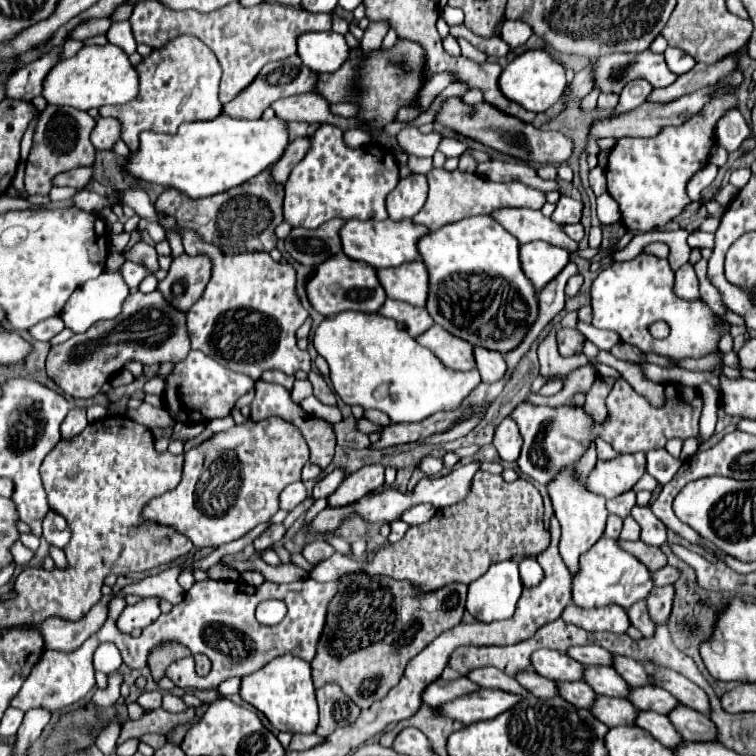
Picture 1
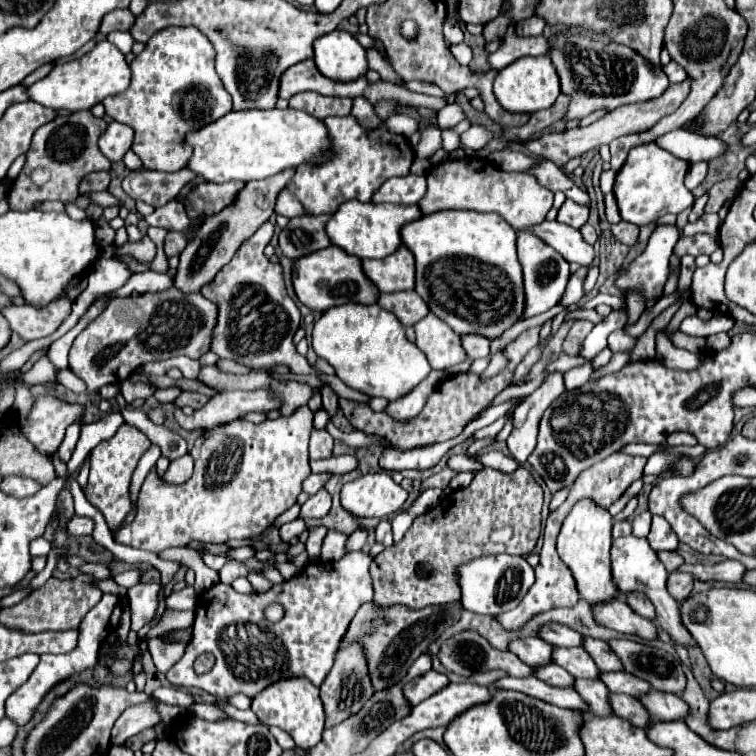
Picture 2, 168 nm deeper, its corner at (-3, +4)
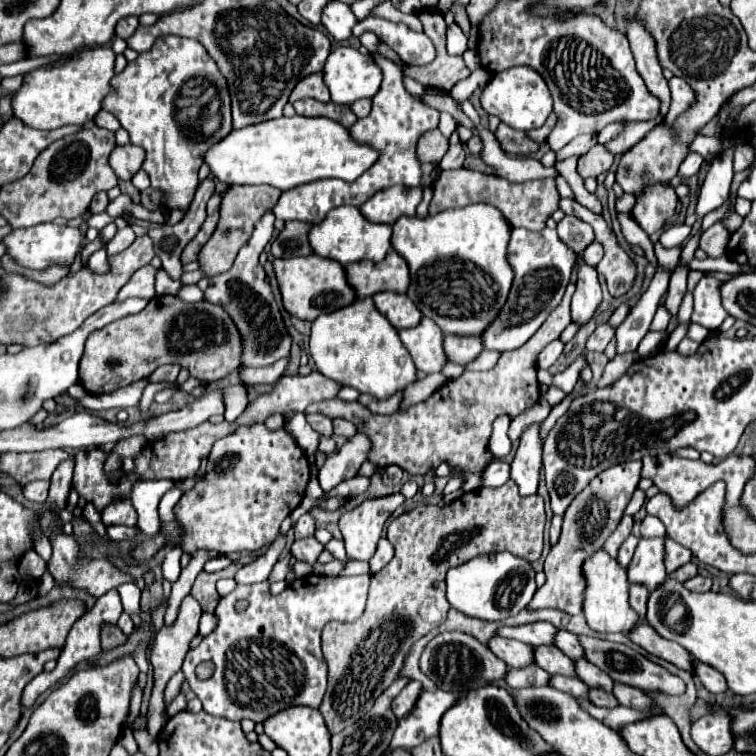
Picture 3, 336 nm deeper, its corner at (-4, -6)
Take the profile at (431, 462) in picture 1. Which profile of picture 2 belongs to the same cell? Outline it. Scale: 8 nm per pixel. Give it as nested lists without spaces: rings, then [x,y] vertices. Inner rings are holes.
[[[455,454],[455,456],[449,456],[447,468],[455,470],[455,472],[469,472],[469,470],[479,472],[483,468],[483,464],[477,462],[477,460],[473,460],[473,458],[467,458],[463,454]]]

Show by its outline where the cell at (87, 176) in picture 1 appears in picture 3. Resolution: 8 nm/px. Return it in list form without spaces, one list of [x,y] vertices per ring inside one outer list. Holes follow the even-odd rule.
[[[98,192],[98,194],[94,196],[92,204],[90,204],[90,212],[92,212],[92,214],[100,214],[100,212],[106,210],[106,206],[108,206],[108,196],[106,196],[106,192]]]

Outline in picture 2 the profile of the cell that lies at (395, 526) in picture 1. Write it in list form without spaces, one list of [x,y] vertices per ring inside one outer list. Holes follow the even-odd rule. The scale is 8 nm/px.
[[[387,518],[377,524],[375,532],[377,532],[377,542],[383,542],[385,546],[393,544],[393,530],[391,530],[391,522]]]

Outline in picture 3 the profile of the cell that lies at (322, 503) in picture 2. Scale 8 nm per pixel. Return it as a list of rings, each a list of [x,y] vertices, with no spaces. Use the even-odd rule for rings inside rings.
[[[310,514],[300,516],[300,520],[298,520],[296,526],[294,526],[296,540],[298,540],[298,538],[308,538],[308,536],[312,536],[314,530],[316,530],[316,528],[314,528],[314,520],[312,520],[312,516],[310,516]]]

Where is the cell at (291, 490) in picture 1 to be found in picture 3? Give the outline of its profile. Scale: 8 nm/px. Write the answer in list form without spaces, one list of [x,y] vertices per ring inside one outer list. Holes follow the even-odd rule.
[[[356,432],[352,438],[348,438],[344,442],[344,446],[334,456],[328,456],[328,460],[324,462],[324,466],[318,472],[322,490],[330,492],[340,482],[354,478],[358,474],[360,466],[368,460],[370,446],[372,446],[370,438],[366,438],[366,434],[362,434],[362,432]]]

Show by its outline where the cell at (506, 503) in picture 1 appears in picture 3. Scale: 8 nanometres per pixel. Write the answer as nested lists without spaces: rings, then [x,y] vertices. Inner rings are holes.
[[[508,480],[500,488],[480,488],[462,494],[452,504],[446,504],[442,508],[430,504],[418,504],[414,510],[404,512],[396,520],[392,520],[386,538],[394,544],[396,554],[384,570],[372,576],[364,614],[356,622],[348,622],[348,624],[330,622],[322,632],[322,652],[328,662],[328,690],[318,710],[322,712],[330,734],[338,734],[346,726],[358,722],[372,708],[374,700],[398,678],[414,642],[446,620],[446,612],[450,604],[446,600],[444,576],[448,568],[464,564],[478,554],[494,554],[504,550],[512,552],[518,558],[534,562],[542,554],[544,524],[546,524],[546,512],[544,512],[542,496],[534,494],[522,498],[518,494],[518,486],[514,480]]]

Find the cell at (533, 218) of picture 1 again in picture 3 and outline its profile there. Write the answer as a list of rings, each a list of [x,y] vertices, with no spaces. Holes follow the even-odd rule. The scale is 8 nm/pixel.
[[[578,256],[578,282],[576,282],[576,292],[572,296],[572,322],[584,326],[598,310],[602,302],[602,290],[598,284],[598,274],[594,268],[584,264],[584,260]]]

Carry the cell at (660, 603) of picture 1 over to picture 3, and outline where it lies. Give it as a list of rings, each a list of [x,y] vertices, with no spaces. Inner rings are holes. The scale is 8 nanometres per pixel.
[[[694,576],[690,580],[684,582],[684,586],[692,592],[706,592],[712,588],[712,578],[704,578],[704,576]]]

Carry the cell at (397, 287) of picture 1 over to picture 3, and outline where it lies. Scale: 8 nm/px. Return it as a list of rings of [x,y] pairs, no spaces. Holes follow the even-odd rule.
[[[390,250],[382,262],[356,262],[354,266],[346,266],[346,278],[350,278],[350,286],[358,290],[358,298],[374,296],[378,292],[400,292],[404,294],[410,284],[408,264],[406,260]]]

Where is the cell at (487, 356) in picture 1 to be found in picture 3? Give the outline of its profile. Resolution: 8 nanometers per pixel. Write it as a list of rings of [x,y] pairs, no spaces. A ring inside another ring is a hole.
[[[444,334],[444,352],[446,356],[456,364],[470,364],[482,350],[482,340],[478,336],[470,338],[458,338],[452,334]]]

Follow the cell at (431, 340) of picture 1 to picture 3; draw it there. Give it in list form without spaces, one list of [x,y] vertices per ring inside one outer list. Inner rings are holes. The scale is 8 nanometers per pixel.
[[[422,318],[418,326],[400,330],[398,334],[420,372],[434,374],[442,370],[446,362],[446,354],[442,348],[444,332],[430,318]]]

